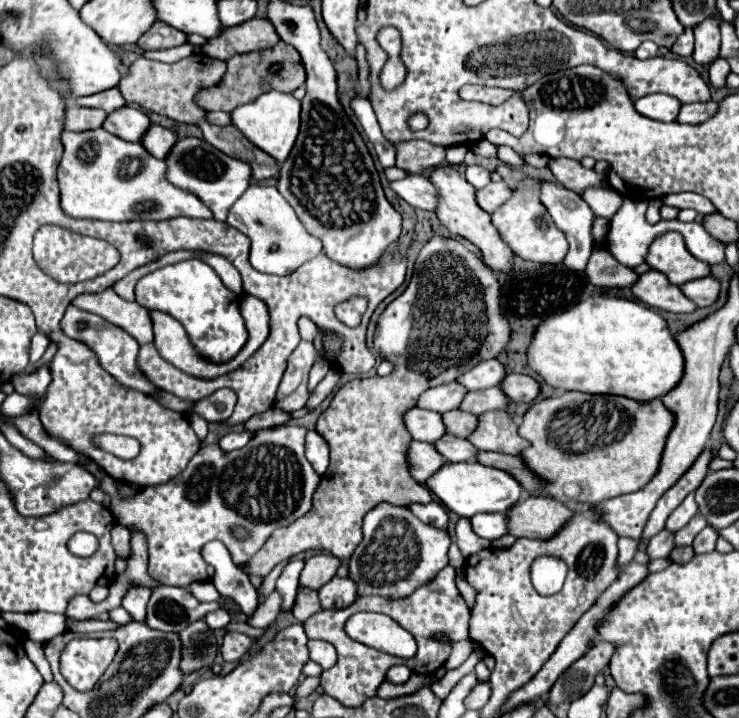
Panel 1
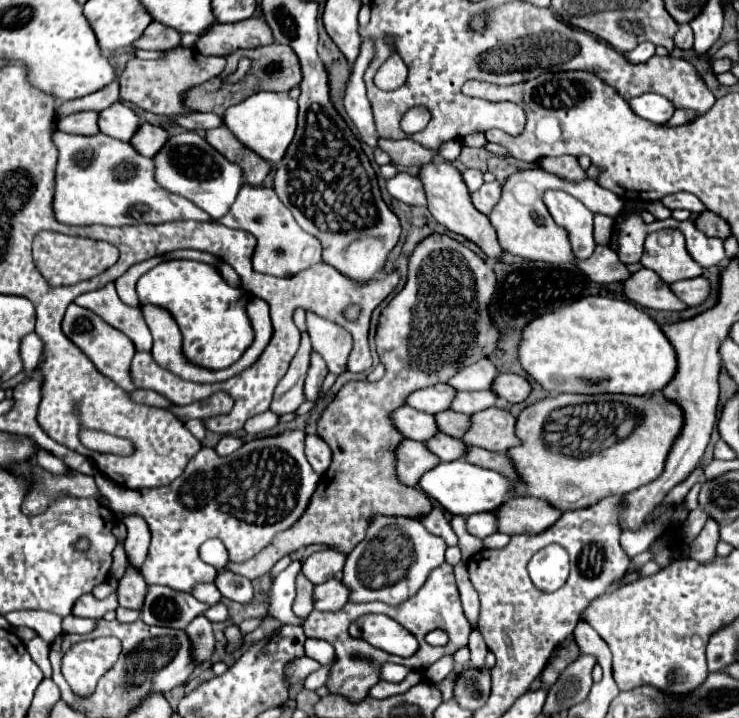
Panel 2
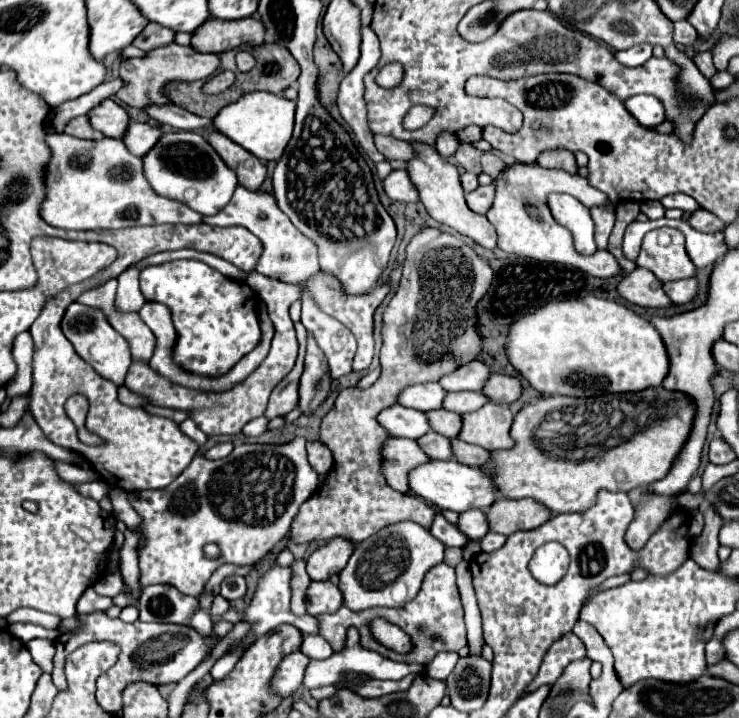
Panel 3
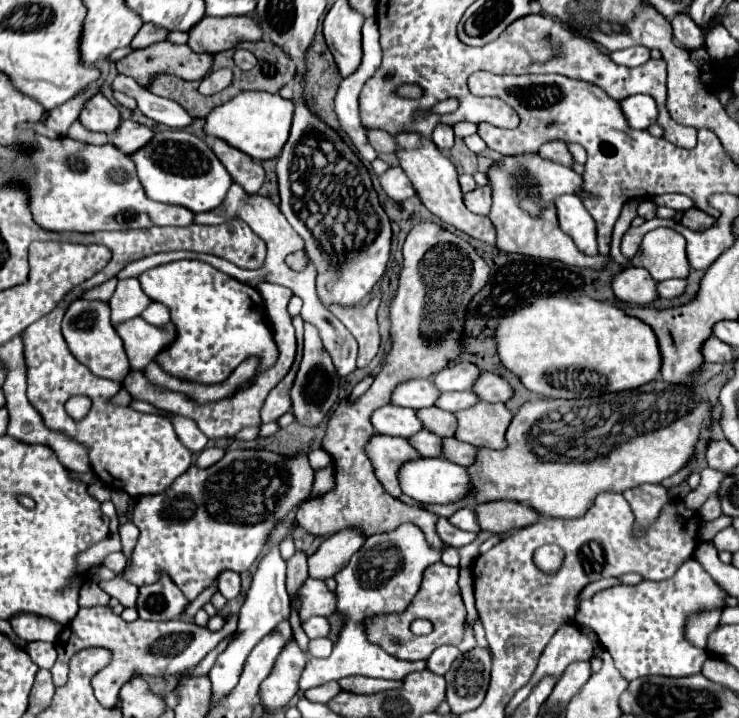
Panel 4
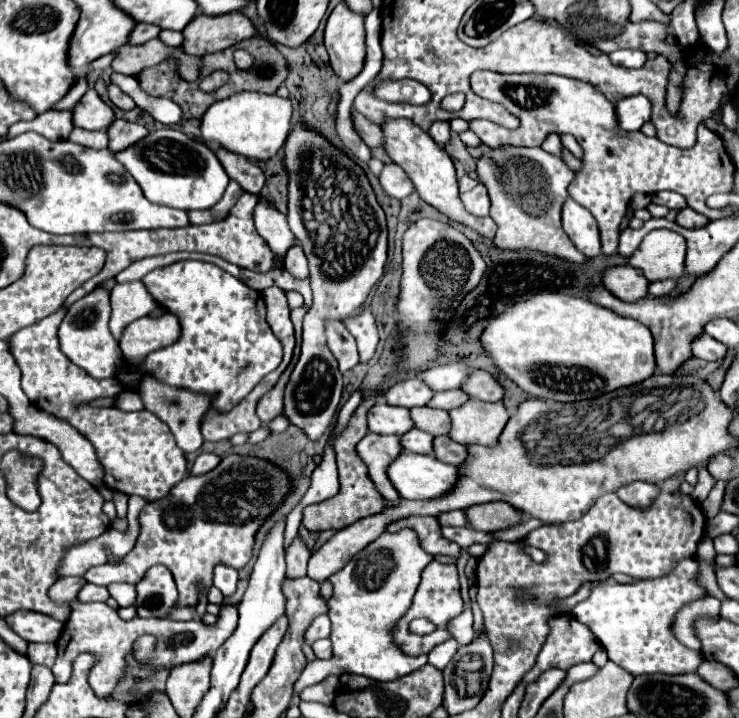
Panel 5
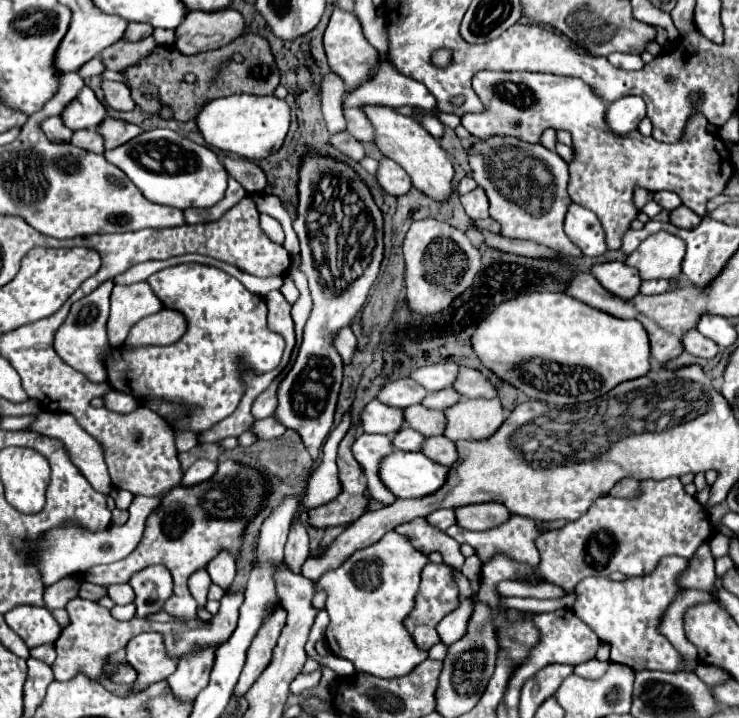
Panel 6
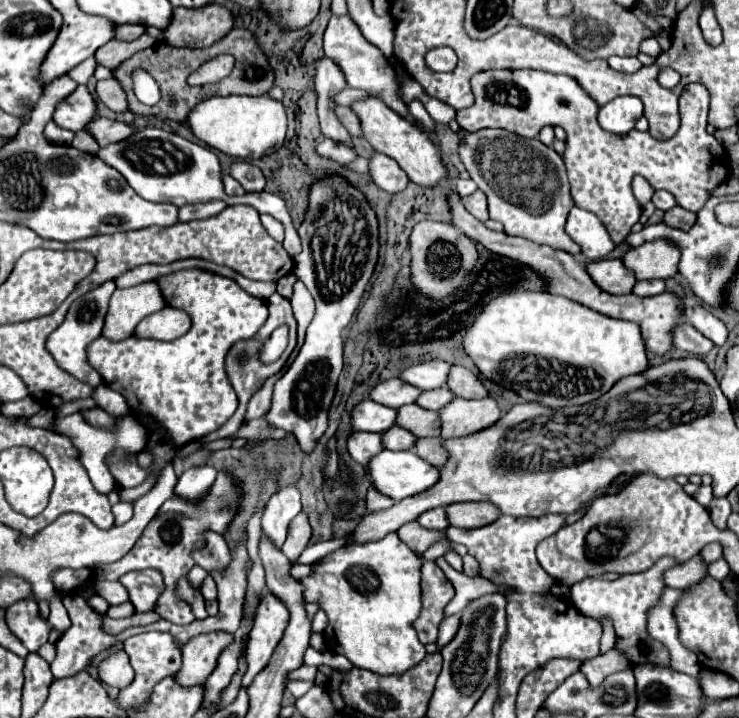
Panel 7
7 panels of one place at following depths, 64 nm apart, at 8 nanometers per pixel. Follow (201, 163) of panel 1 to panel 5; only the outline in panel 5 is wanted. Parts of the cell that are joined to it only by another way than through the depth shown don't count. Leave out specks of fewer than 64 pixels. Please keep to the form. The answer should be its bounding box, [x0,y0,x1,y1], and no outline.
[116,128,228,208]

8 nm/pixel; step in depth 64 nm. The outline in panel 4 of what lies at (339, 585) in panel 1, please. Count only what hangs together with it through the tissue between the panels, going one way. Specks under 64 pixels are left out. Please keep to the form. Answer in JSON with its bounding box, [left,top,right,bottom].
[296,578,336,622]

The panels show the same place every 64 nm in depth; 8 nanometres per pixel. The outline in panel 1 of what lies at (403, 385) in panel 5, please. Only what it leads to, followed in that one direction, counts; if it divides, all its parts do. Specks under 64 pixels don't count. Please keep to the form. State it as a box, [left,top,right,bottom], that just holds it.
[418,382,466,412]

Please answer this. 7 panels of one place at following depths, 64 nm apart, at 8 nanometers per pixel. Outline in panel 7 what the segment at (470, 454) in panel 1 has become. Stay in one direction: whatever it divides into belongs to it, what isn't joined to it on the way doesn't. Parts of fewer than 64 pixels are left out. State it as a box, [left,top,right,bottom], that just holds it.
[380,426,416,450]

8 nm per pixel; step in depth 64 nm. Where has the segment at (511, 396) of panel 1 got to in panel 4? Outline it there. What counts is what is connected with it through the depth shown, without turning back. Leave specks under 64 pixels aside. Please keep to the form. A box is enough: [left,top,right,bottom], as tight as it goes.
[472,372,512,402]

